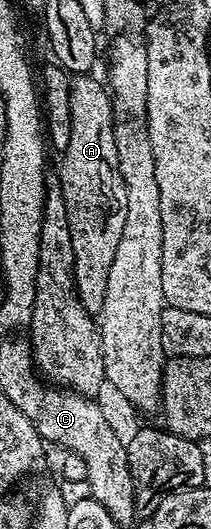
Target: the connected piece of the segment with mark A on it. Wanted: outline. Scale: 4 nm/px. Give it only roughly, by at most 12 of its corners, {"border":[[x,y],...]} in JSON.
{"border":[[93,75],[70,81],[64,190],[74,285],[101,313],[128,198],[114,103]]}

